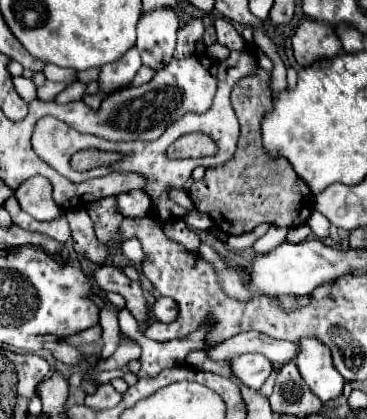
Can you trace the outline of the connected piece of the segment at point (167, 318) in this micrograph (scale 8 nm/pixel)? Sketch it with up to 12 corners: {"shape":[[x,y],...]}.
{"shape":[[157,298],[151,316],[161,322],[177,318],[177,304],[171,298]]}

